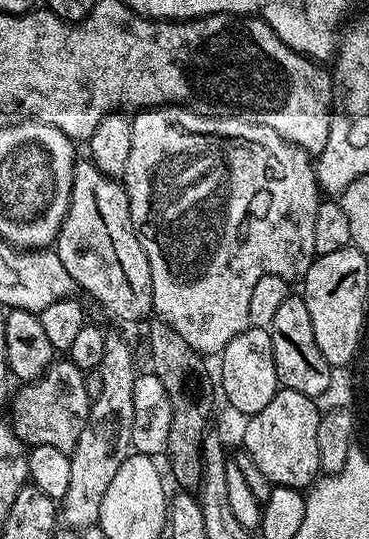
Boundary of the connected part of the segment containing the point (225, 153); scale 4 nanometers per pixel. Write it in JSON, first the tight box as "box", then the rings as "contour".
{"box":[124,106,320,354],"contour":[[[159,106],[142,110],[131,119],[132,151],[128,154],[128,170],[124,177],[124,187],[130,203],[130,217],[134,232],[138,236],[140,246],[148,258],[148,266],[152,270],[152,298],[154,299],[153,315],[162,320],[188,346],[192,346],[200,354],[214,352],[220,354],[244,329],[250,327],[248,318],[248,302],[252,298],[252,289],[256,282],[265,276],[279,276],[288,282],[298,282],[306,277],[310,263],[316,259],[312,246],[312,234],[316,227],[316,210],[320,203],[320,189],[315,165],[311,153],[300,146],[290,144],[276,130],[268,126],[254,124],[236,116],[212,116],[201,112],[191,112],[181,106]]]}

